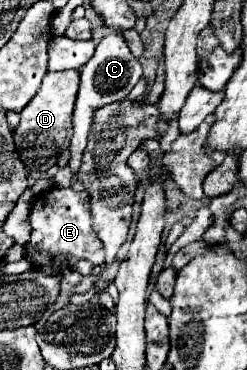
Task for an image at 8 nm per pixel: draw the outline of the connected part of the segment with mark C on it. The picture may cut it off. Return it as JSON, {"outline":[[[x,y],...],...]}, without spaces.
{"outline":[[[121,32],[107,34],[97,44],[95,56],[81,68],[81,88],[79,88],[79,96],[77,96],[77,104],[75,104],[75,112],[73,112],[73,138],[71,138],[71,146],[69,146],[69,152],[71,152],[69,168],[71,168],[73,176],[79,172],[83,150],[87,144],[87,134],[93,124],[95,110],[99,110],[105,104],[125,100],[129,96],[129,92],[133,90],[133,86],[139,82],[139,78],[141,78],[141,64],[131,54],[123,34]]]}

